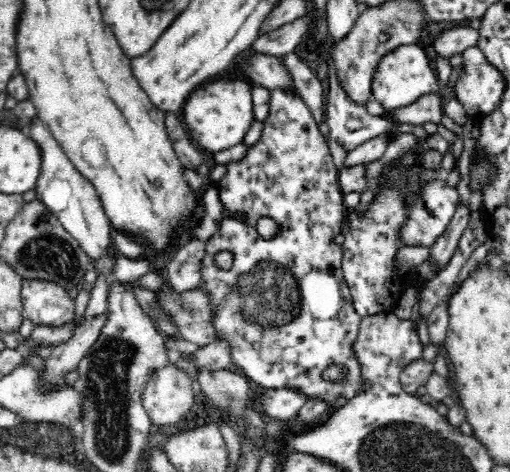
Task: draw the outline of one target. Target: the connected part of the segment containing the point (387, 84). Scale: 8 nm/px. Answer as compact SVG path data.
M420 44L400 45L385 54L380 59L371 83L372 96L385 110L406 106L424 97L424 94L438 92L437 75L432 72L430 62Z

